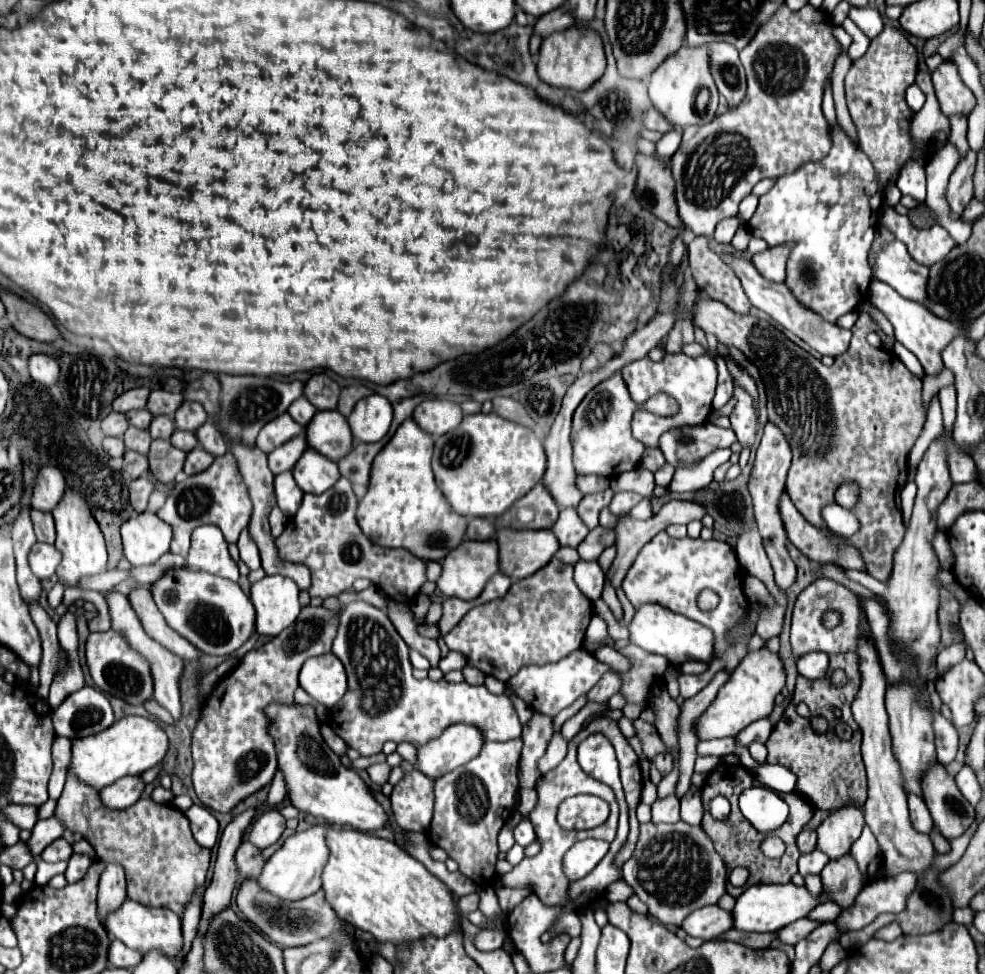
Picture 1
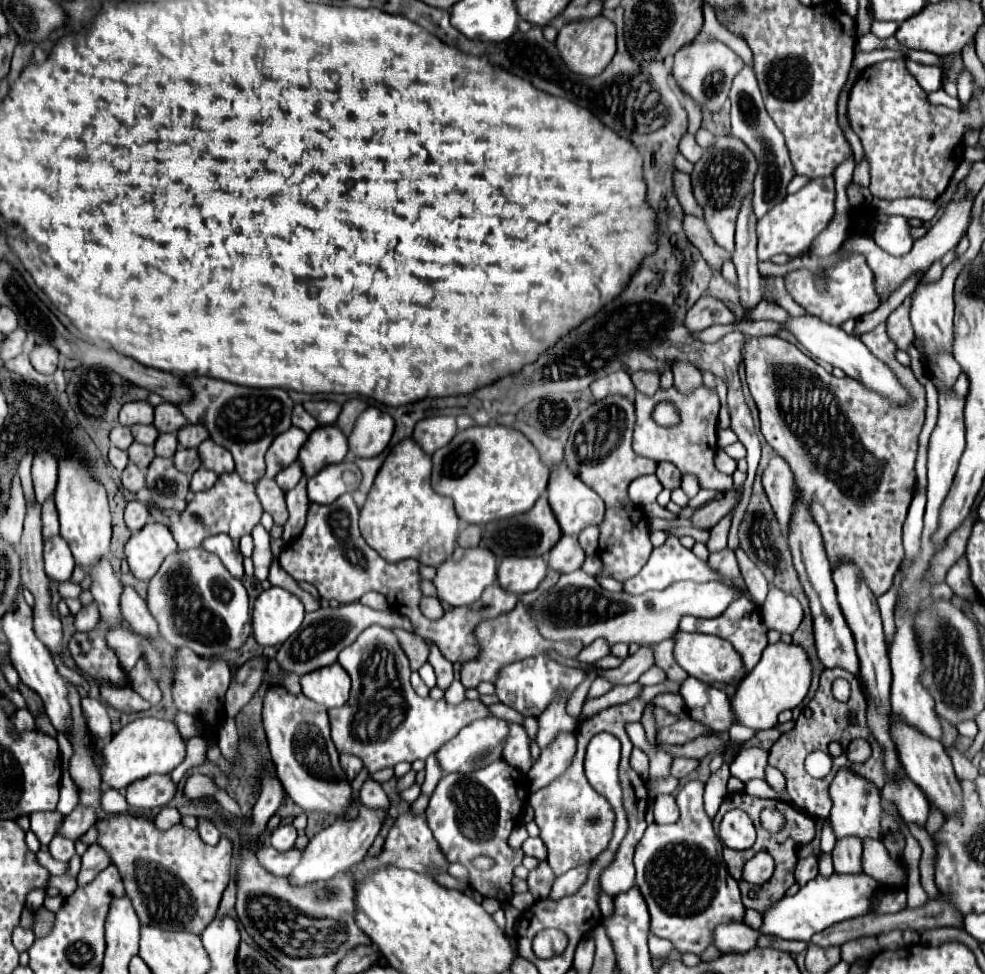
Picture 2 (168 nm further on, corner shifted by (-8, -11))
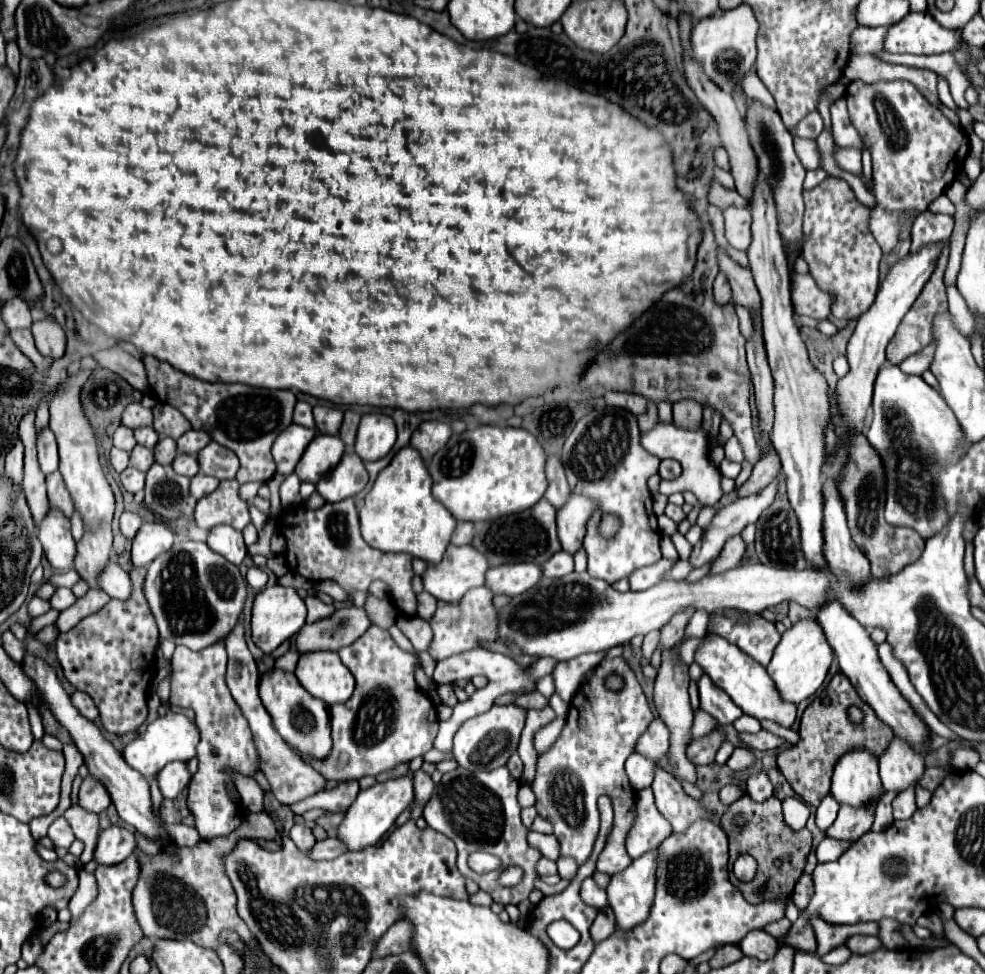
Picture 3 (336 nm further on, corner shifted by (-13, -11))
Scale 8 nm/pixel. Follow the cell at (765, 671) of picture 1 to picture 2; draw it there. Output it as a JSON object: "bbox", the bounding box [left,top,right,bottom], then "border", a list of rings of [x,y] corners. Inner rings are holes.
{"bbox":[731,641,811,731],"border":[[[783,641],[769,645],[763,651],[757,667],[747,673],[737,685],[737,691],[731,699],[733,709],[733,725],[745,725],[753,731],[771,729],[777,725],[777,717],[785,709],[797,707],[807,695],[811,685],[811,665],[805,651],[799,645],[785,645]]]}

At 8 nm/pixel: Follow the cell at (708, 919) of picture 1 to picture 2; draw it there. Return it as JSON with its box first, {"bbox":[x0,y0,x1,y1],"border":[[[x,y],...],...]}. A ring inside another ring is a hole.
{"bbox":[713,923,759,953],"border":[[[723,923],[713,931],[713,945],[721,953],[745,953],[755,947],[759,933],[745,923]]]}

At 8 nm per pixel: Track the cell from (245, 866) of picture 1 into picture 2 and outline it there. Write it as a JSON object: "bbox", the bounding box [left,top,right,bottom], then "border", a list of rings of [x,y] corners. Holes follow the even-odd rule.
{"bbox":[257,845,301,877],"border":[[[261,845],[261,849],[257,851],[257,859],[259,859],[261,867],[277,877],[287,877],[291,873],[291,869],[299,863],[299,857],[301,857],[301,851],[297,851],[297,849],[279,853],[269,845]]]}

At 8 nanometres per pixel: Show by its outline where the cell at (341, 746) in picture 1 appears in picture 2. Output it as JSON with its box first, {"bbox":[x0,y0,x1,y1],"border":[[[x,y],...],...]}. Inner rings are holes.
{"bbox":[341,753,363,779],"border":[[[343,753],[341,755],[341,767],[347,771],[349,779],[355,779],[355,775],[363,769],[363,761],[359,761],[355,755],[351,753]]]}

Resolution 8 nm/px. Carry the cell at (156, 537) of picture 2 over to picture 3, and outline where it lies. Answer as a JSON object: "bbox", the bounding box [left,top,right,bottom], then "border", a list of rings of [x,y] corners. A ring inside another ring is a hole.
{"bbox":[132,523,174,565],"border":[[[144,523],[132,541],[132,563],[150,565],[158,555],[174,545],[174,533],[164,523]]]}

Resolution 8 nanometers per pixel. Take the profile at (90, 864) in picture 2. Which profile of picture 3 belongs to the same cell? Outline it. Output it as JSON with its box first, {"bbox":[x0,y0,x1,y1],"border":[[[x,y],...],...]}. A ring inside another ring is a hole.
{"bbox":[94,825,136,865],"border":[[[112,825],[100,833],[94,859],[100,865],[114,865],[124,861],[130,853],[134,853],[134,849],[136,849],[134,835],[118,825]]]}

